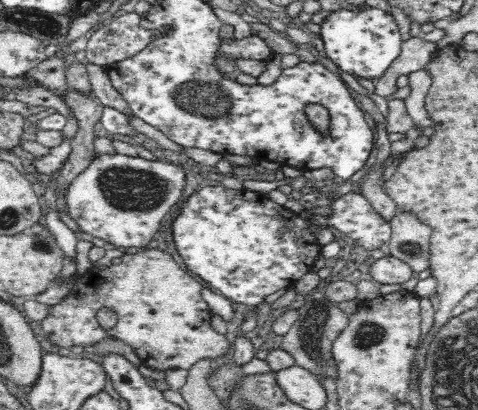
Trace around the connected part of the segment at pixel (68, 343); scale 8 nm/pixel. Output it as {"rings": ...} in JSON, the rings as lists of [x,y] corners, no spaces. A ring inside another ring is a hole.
{"rings":[[[147,247],[145,252],[135,255],[125,254],[121,257],[121,264],[109,266],[105,269],[93,267],[85,274],[75,274],[72,288],[66,297],[55,305],[48,306],[45,320],[36,324],[37,332],[48,347],[55,345],[70,349],[72,346],[93,346],[103,338],[113,337],[129,344],[140,357],[140,362],[153,370],[169,370],[169,368],[185,368],[189,370],[193,364],[210,358],[215,360],[223,356],[229,346],[229,340],[223,330],[216,330],[212,325],[213,317],[207,301],[201,296],[203,286],[196,277],[189,274],[173,260],[171,254],[159,248]],[[111,308],[117,314],[119,321],[111,330],[103,330],[97,322],[97,310]]]}

